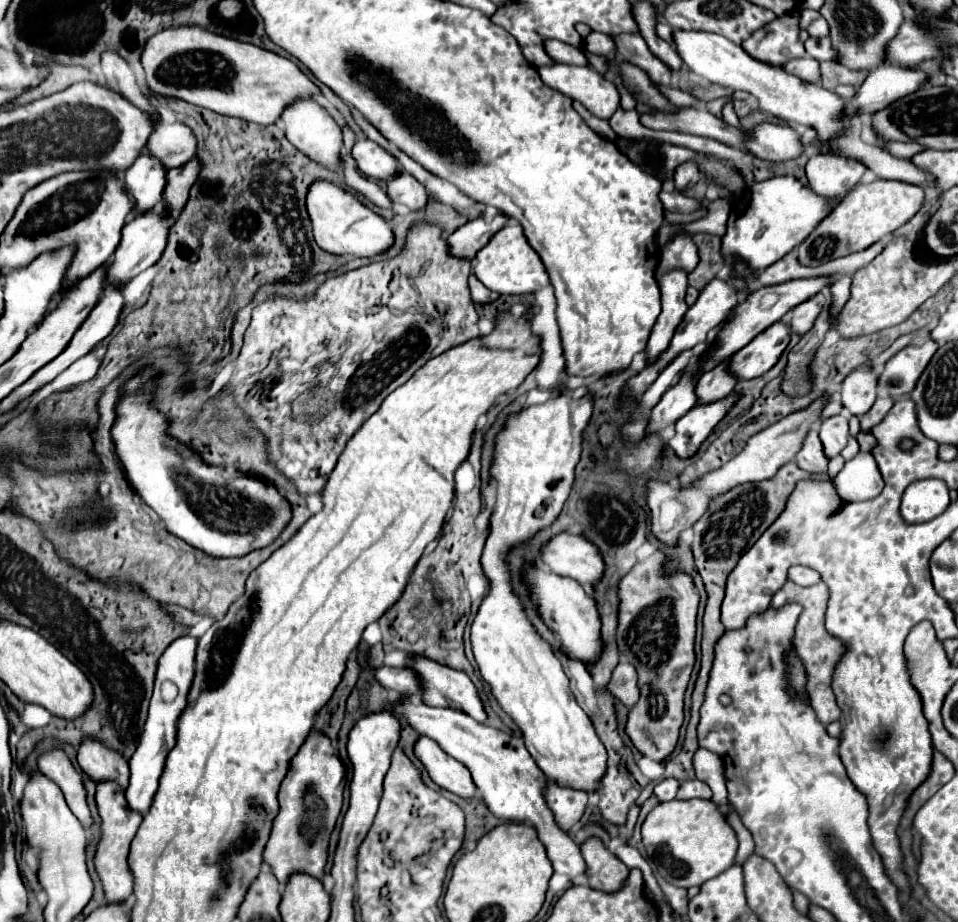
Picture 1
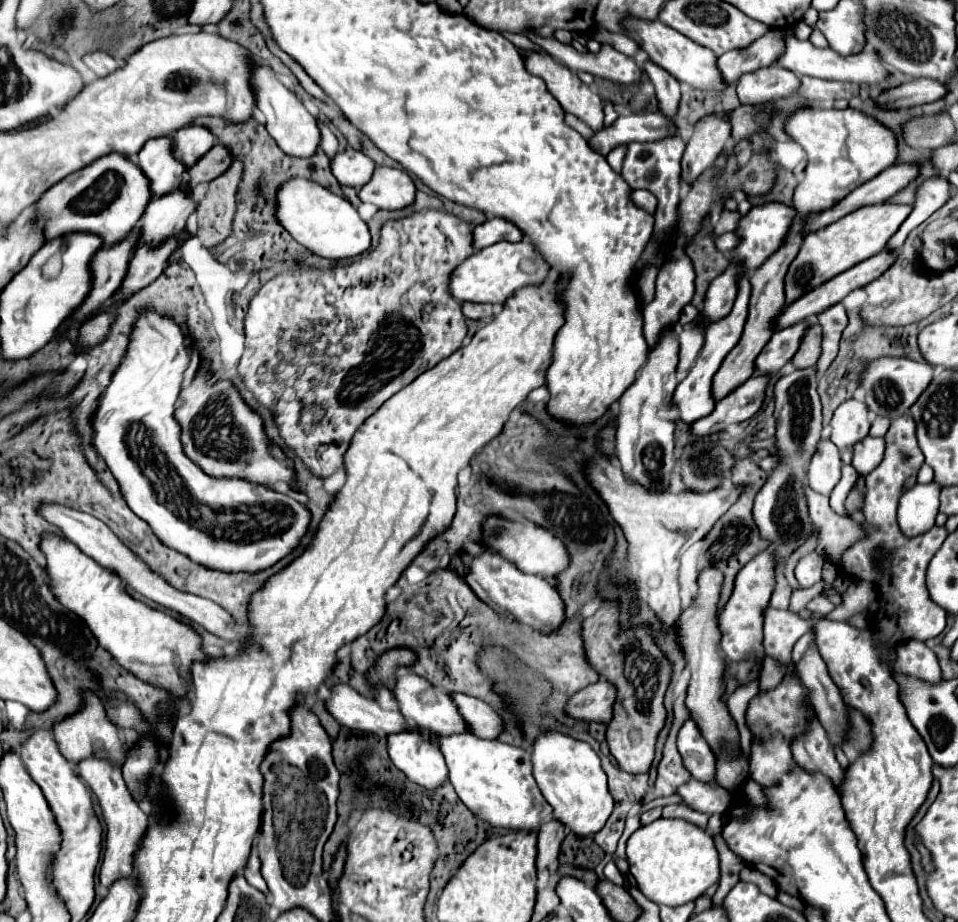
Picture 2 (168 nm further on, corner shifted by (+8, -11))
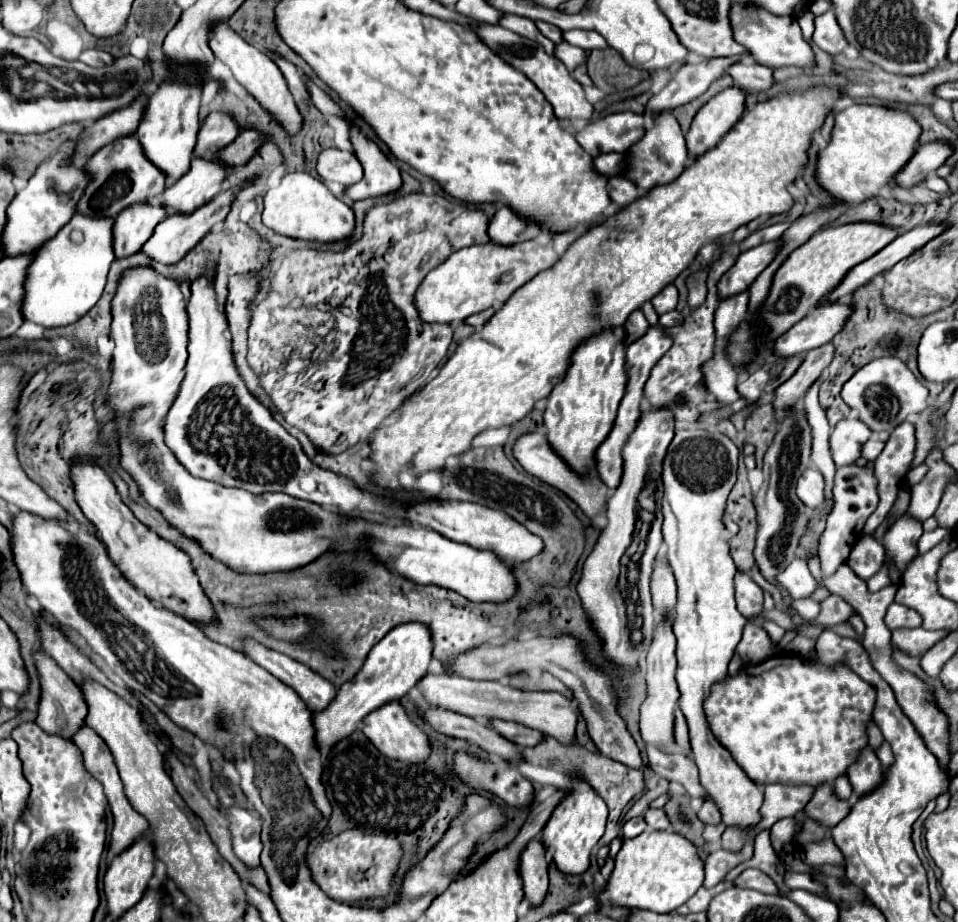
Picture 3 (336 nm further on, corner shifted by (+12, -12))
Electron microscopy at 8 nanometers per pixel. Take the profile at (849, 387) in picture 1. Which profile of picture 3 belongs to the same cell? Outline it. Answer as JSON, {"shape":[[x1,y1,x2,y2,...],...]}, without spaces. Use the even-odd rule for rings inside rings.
{"shape":[[844,418,830,434,830,450,836,466,848,466,860,458,862,444,870,438,872,430,858,418]]}

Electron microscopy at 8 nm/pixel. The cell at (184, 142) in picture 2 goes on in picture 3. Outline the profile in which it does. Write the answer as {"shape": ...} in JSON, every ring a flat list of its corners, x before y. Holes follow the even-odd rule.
{"shape":[[212,112,200,124,194,156,210,156,228,146,240,134,240,126,226,112]]}

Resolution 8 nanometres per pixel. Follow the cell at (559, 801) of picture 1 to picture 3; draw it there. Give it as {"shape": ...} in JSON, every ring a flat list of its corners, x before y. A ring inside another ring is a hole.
{"shape":[[534,840,520,856,520,876,524,880,524,892,530,904,538,906,548,890,548,862,542,842]]}

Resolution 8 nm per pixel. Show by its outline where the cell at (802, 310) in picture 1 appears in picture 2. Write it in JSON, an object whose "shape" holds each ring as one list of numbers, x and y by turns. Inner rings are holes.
{"shape":[[812,323,812,327,808,329,808,335,804,337,804,345,800,345,800,351,792,359,794,369,816,367,822,353,820,343,822,343,822,327,818,323]]}

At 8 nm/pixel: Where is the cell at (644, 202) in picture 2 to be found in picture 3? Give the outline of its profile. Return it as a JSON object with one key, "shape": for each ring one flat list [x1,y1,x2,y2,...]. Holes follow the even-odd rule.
{"shape":[[614,176,614,178,608,180,608,194,610,194,612,202,618,204,620,208,626,208,628,204,632,204,634,200,640,198,638,188,622,176]]}

